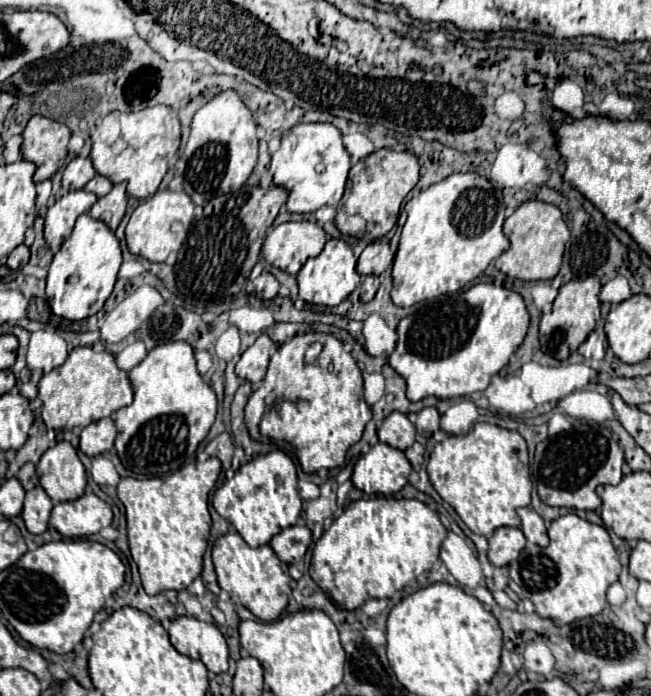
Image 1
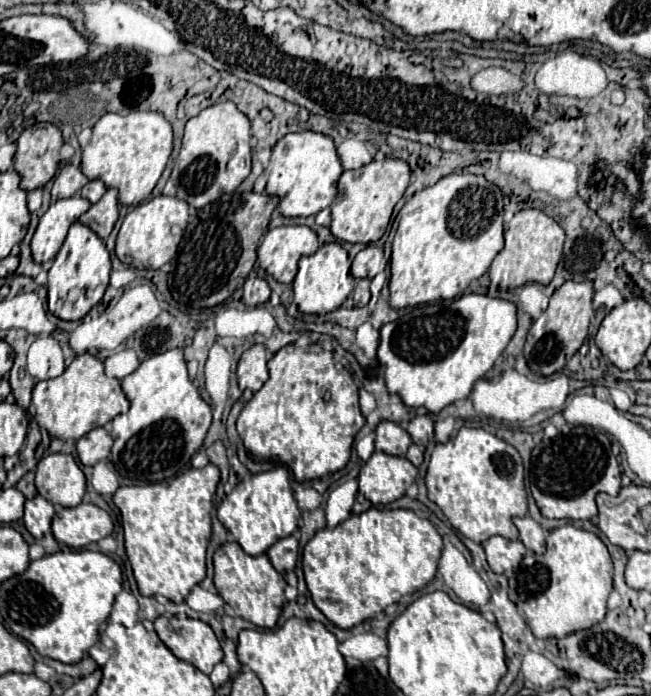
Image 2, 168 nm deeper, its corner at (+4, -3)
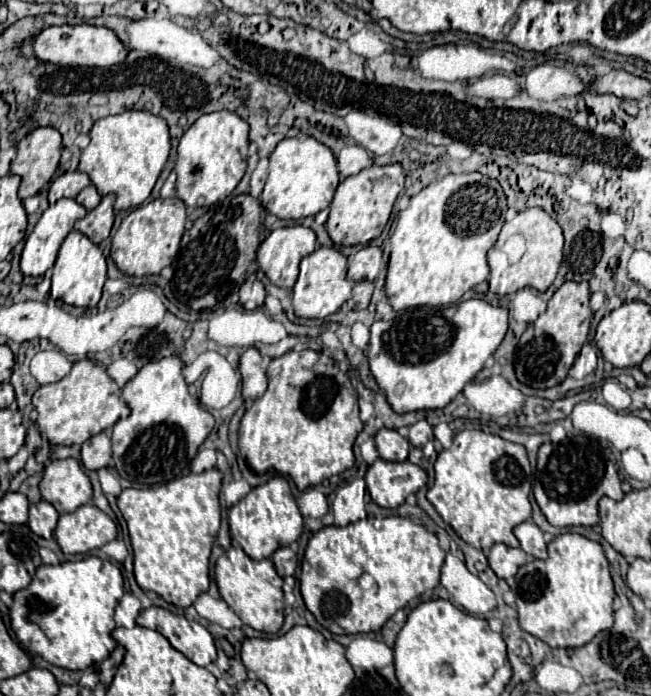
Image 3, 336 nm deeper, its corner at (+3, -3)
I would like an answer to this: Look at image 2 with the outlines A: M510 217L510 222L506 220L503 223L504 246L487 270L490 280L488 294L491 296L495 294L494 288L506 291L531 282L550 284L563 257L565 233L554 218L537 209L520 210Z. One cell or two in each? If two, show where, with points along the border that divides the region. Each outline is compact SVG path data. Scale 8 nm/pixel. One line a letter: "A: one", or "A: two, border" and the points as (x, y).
A: one

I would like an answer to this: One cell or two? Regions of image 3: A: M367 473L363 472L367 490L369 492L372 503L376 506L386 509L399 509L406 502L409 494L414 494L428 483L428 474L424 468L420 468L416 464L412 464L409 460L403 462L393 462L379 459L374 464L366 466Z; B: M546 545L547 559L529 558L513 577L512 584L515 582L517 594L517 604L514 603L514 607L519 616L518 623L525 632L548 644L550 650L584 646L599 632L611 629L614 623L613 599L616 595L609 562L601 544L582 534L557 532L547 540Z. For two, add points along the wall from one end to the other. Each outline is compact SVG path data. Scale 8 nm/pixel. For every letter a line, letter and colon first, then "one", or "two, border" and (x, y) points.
A: one
B: one

